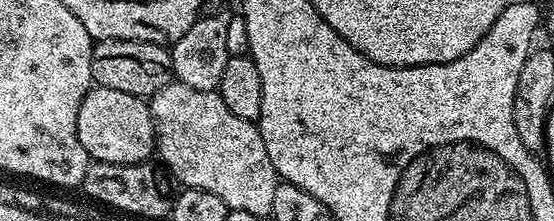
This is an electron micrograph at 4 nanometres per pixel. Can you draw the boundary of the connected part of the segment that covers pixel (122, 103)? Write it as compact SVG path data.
M92 85L81 100L81 108L77 108L77 140L81 140L81 148L85 148L88 159L96 162L137 164L148 161L152 157L150 154L156 149L155 122L151 119L150 105L129 92L117 92L117 88Z

